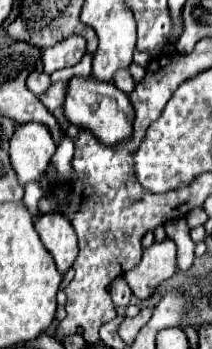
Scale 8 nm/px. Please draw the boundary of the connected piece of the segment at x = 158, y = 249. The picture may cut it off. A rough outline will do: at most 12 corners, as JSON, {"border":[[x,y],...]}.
{"border":[[176,243],[144,249],[124,273],[132,293],[148,299],[176,271]]}

